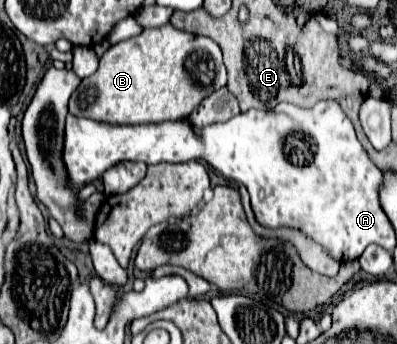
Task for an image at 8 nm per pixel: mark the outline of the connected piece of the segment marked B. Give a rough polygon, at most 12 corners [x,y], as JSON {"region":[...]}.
{"region":[[162,25],[70,97],[112,125],[186,119],[224,85],[214,41]]}

